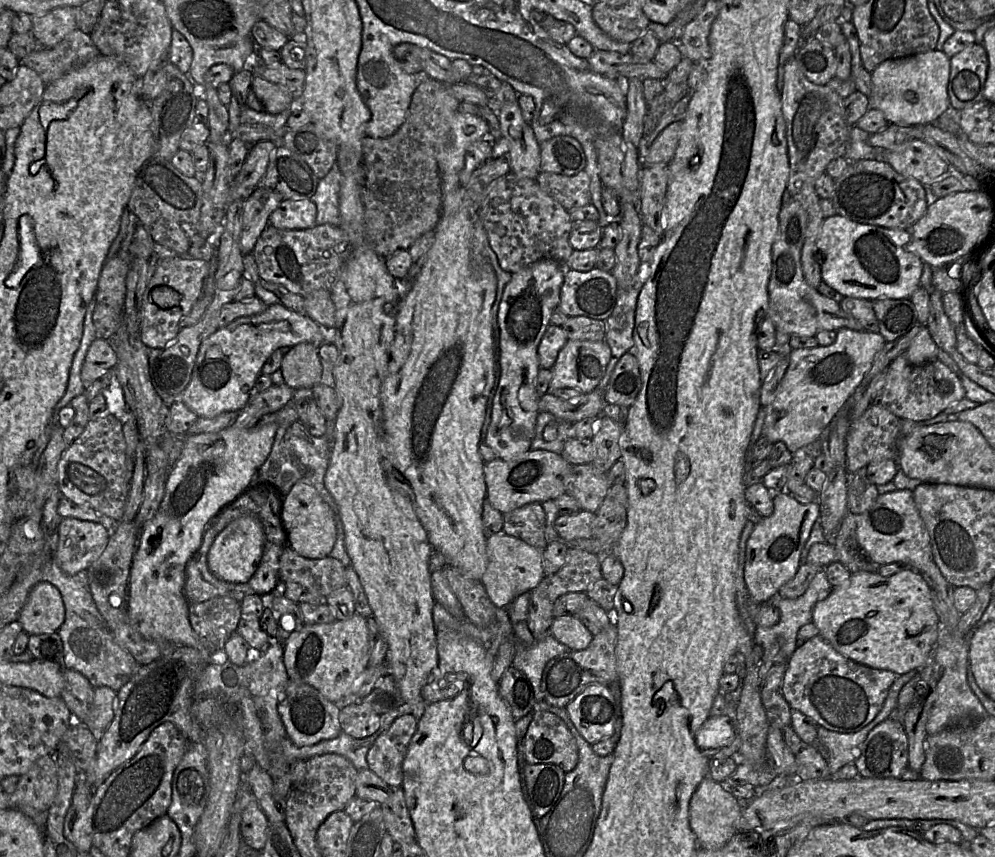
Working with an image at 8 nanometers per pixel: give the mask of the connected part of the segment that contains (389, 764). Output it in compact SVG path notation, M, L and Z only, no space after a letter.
M410 713L398 717L368 751L369 769L391 787L401 787L403 762L417 724L417 719Z

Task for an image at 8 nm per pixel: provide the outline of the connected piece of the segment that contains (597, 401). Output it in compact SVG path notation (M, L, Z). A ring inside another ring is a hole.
M597 388L572 400L563 400L553 392L546 392L540 396L539 411L575 423L587 417L601 416L605 404L604 391Z

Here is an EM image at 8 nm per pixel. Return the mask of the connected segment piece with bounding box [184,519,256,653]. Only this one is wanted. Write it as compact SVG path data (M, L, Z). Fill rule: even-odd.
M213 521L206 527L199 548L193 553L186 564L184 594L189 603L189 621L211 653L223 650L225 642L236 631L241 620L241 601L249 595L256 593L247 583L237 584L227 582L214 575L207 564L209 548L217 535L212 528Z

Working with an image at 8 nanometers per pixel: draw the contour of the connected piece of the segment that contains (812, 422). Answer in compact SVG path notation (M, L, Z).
M841 328L835 342L812 349L791 349L789 365L773 402L767 406L761 436L770 442L783 442L792 453L818 440L837 412L870 370L885 339L870 331Z

